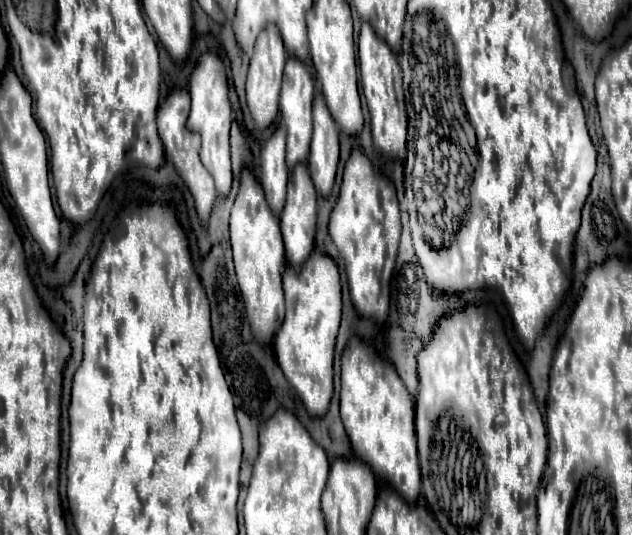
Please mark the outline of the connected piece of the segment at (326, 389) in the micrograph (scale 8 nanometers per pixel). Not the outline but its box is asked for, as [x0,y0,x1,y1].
[274,252,342,418]

